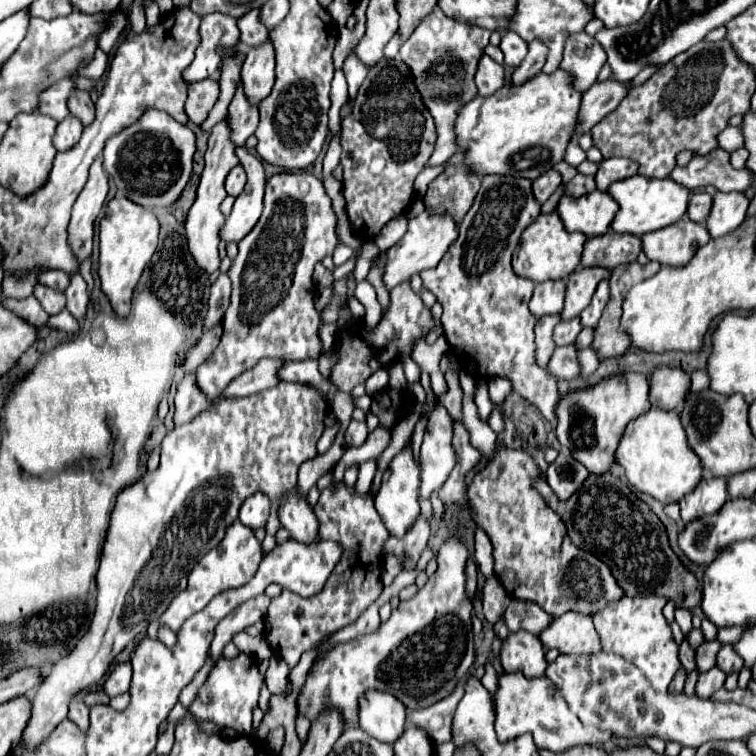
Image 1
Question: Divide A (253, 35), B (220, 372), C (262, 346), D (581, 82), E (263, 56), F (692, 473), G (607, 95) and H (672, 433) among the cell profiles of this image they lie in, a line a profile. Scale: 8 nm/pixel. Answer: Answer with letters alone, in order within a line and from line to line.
A
B C
D
E
F H
G

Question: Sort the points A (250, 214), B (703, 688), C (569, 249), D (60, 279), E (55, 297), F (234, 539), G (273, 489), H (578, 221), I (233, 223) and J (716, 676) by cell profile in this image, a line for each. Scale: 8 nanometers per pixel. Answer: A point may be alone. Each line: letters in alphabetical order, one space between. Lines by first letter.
A I
B J
C
D
E
F
G
H

